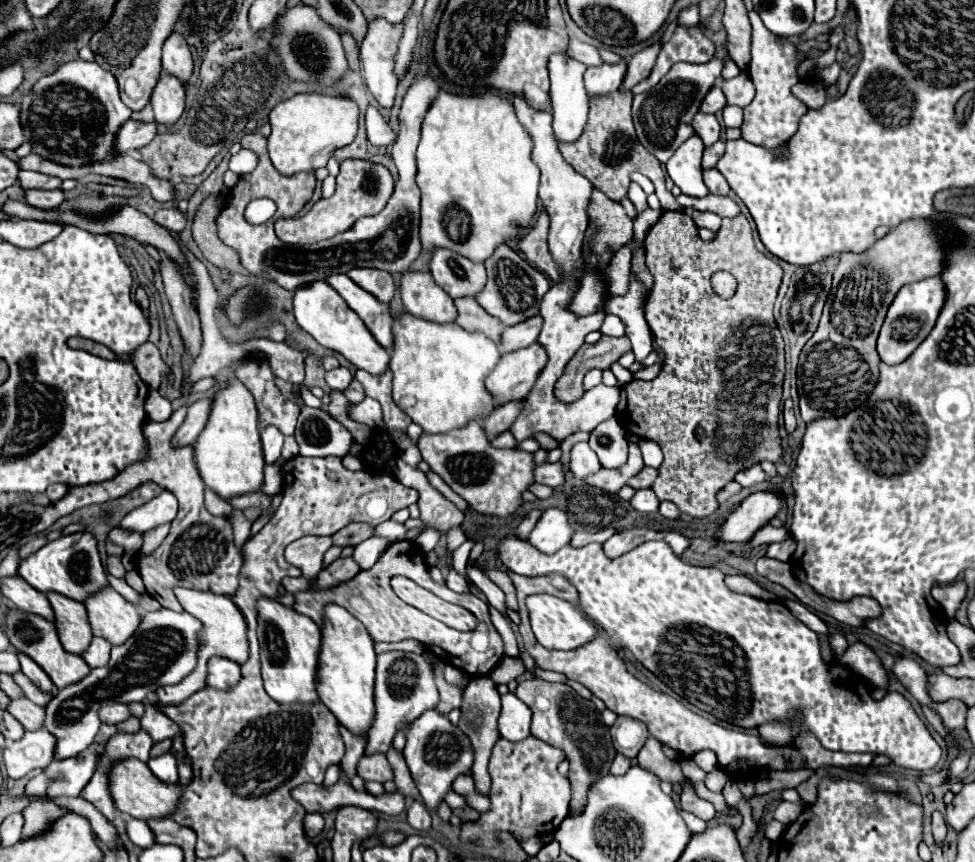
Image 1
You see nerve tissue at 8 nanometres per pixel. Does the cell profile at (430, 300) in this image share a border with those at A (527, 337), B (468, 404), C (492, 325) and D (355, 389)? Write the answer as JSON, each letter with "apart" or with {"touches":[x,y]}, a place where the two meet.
{"A":"apart","B":{"touches":[428,320]},"C":{"touches":[456,309]},"D":"apart"}

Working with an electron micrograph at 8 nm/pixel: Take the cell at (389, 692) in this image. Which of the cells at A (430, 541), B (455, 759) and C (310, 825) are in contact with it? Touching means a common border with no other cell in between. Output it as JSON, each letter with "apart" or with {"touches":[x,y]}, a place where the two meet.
{"A":"apart","B":{"touches":[415,718]},"C":"apart"}

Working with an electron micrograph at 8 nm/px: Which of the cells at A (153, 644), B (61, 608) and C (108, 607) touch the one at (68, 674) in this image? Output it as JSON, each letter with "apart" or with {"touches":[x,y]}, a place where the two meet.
{"A":{"touches":[75,682]},"B":{"touches":[62,644]},"C":"apart"}

